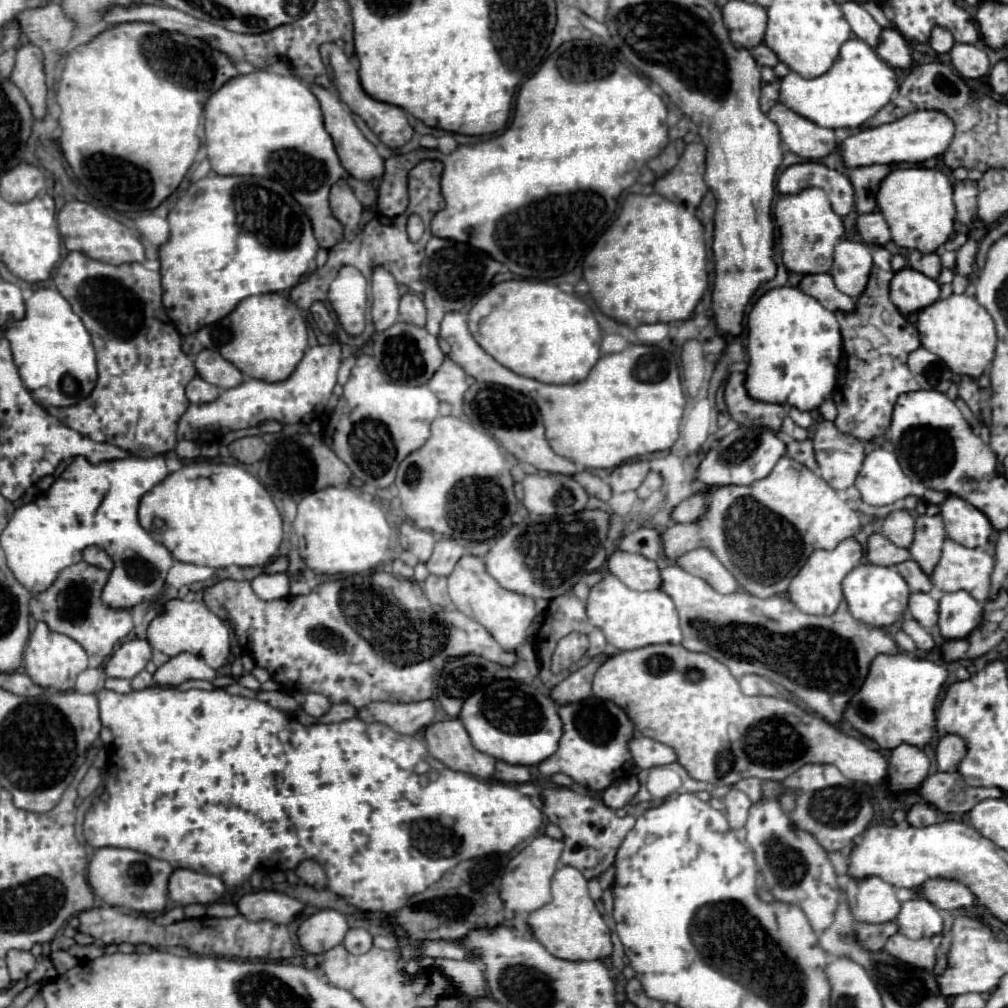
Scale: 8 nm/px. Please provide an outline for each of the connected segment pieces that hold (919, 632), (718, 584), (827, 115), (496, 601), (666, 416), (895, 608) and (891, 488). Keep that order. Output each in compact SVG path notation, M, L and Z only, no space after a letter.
M903 618L903 630L915 640L915 644L917 644L919 650L927 652L927 650L931 650L935 646L931 634L923 626L919 626L919 622L915 622L913 618Z
M697 548L687 552L677 560L677 564L689 574L703 578L719 594L731 594L739 590L739 584L735 586L737 580L733 578L733 574L723 564L719 564L719 560L707 548Z
M849 38L841 50L833 66L819 78L805 80L797 72L789 72L781 78L779 86L779 102L811 122L819 126L835 128L859 128L863 122L873 118L895 94L899 88L895 70L883 62L863 40Z
M463 554L463 558L457 562L455 570L449 576L449 596L453 600L453 606L467 614L469 618L483 624L491 636L509 652L515 652L525 642L525 630L535 618L535 602L533 598L527 598L523 594L515 594L511 590L505 590L499 586L485 568L483 558L473 554Z
M463 312L447 314L439 336L451 346L449 358L475 380L495 382L527 394L543 414L547 442L551 442L555 454L569 458L581 468L615 468L637 456L669 450L679 436L679 422L685 408L679 370L675 358L657 346L627 346L623 336L609 334L601 340L605 356L599 358L583 382L555 386L517 376L493 360L469 334Z
M859 564L847 578L843 578L843 596L847 608L855 618L869 626L891 626L899 622L903 612L907 610L907 600L911 596L907 582L895 570L895 566L875 566L875 564Z
M877 448L865 456L855 488L861 492L863 502L885 506L909 496L911 480L903 474L893 452Z

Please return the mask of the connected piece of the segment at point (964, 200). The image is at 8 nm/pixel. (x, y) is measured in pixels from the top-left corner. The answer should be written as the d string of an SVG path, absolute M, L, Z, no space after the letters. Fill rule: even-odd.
M971 180L955 182L955 194L953 194L957 220L961 224L971 224L977 216L977 186Z

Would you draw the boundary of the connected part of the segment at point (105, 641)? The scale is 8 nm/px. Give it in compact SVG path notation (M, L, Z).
M87 562L71 564L59 572L59 578L55 578L55 582L47 590L31 598L31 604L29 604L31 616L37 622L45 622L51 632L65 634L75 642L79 642L85 648L89 658L107 658L113 652L113 646L121 638L125 638L133 628L131 610L103 606L101 590L107 578L109 578L109 572L93 564L87 564Z

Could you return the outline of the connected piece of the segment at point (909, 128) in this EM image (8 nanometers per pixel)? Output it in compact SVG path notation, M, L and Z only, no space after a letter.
M923 110L915 114L907 114L895 122L865 128L843 142L843 162L847 168L869 166L869 164L893 164L893 162L907 162L907 164L921 164L929 158L941 156L953 140L955 124L947 114L939 110Z

